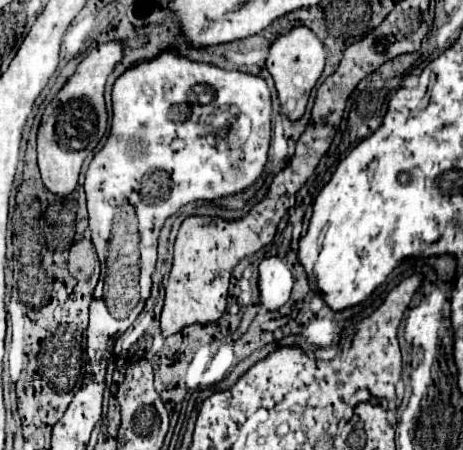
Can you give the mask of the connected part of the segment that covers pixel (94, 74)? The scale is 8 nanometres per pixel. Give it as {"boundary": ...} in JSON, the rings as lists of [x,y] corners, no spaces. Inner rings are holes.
{"boundary":[[[106,42],[94,48],[76,68],[72,78],[46,106],[42,124],[38,128],[38,166],[44,186],[58,196],[70,194],[78,184],[78,174],[84,158],[96,148],[106,132],[106,102],[104,86],[116,64],[122,60],[124,42]]]}

